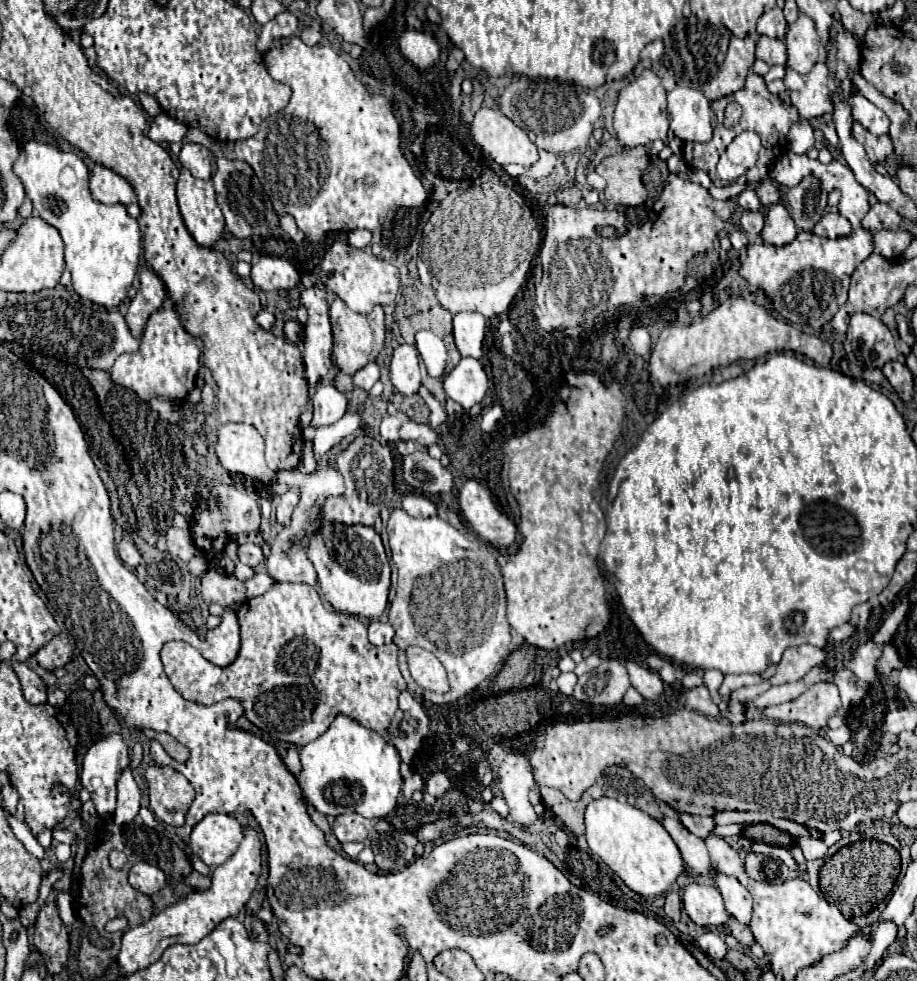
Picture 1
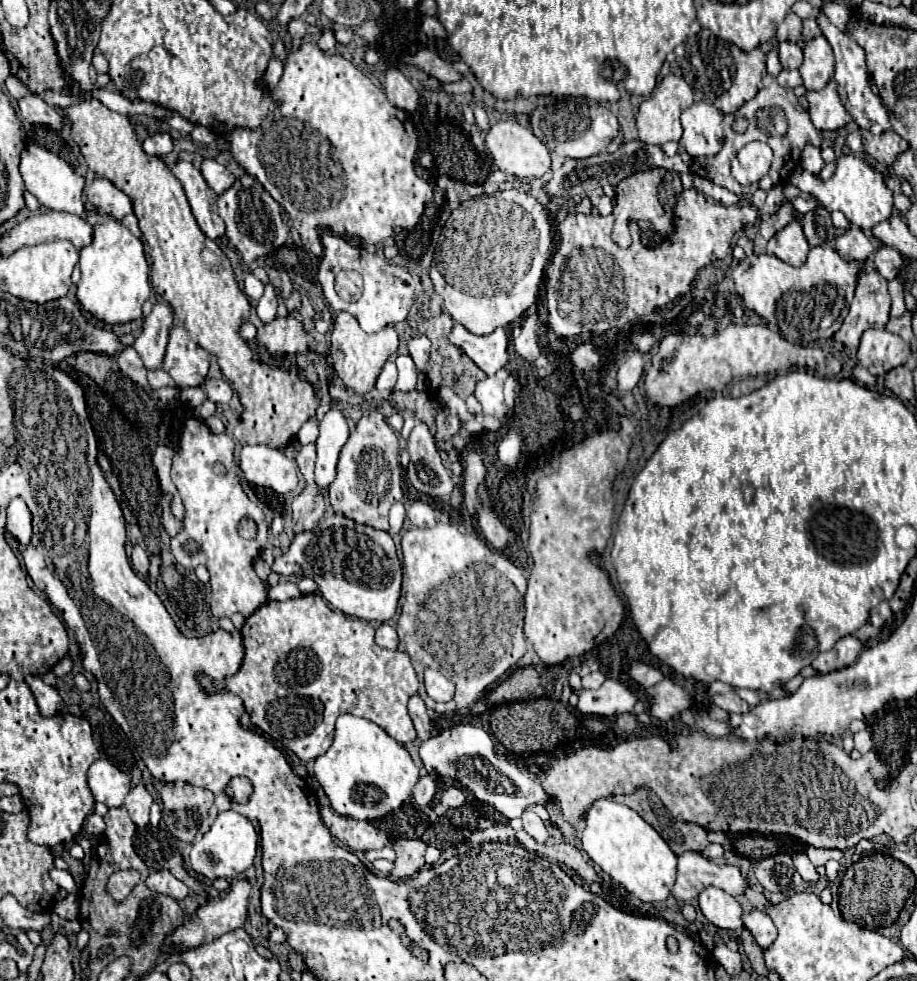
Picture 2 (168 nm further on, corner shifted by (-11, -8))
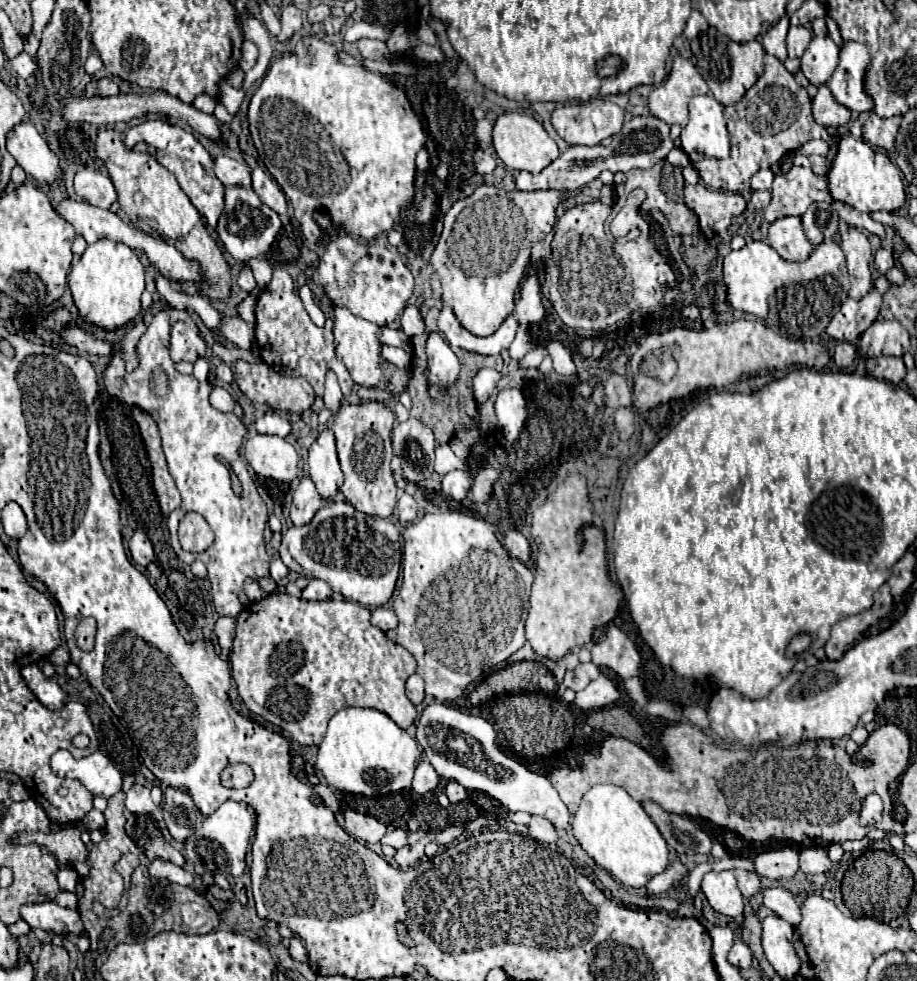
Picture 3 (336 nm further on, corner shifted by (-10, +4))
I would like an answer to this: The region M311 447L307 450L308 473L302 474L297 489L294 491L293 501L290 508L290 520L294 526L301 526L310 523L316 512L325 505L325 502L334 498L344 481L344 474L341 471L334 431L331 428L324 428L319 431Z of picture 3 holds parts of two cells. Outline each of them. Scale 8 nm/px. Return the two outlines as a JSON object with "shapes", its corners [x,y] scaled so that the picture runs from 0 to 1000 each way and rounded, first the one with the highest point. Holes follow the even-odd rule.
{"shapes":[[[[353,436],[348,439],[339,456],[335,459],[335,474],[337,480],[334,484],[342,490],[347,503],[350,503],[353,512],[364,508],[375,490],[372,480],[364,439]]],[[[329,483],[324,498],[321,501],[316,518],[316,530],[321,536],[338,533],[345,522],[354,515],[353,508],[347,503],[345,493],[337,484]]]]}

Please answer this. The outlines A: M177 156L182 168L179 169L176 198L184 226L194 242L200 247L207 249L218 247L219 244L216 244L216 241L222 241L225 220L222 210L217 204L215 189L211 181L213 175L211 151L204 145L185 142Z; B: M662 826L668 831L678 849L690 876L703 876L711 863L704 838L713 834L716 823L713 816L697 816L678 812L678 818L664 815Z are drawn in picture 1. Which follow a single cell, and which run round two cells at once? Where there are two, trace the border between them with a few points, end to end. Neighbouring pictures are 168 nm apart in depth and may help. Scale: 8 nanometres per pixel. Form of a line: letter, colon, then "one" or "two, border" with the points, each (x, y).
A: two, border (182, 168), (185, 168), (197, 178), (210, 180)
B: two, border (678, 817), (690, 831), (703, 840)

